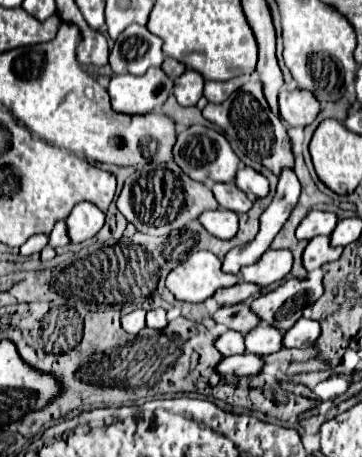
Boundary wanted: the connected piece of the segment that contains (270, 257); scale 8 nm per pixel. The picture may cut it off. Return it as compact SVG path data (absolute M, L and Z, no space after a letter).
M268 249L260 261L256 261L254 265L242 267L242 279L260 287L268 287L276 281L282 281L292 269L292 253L288 249Z

